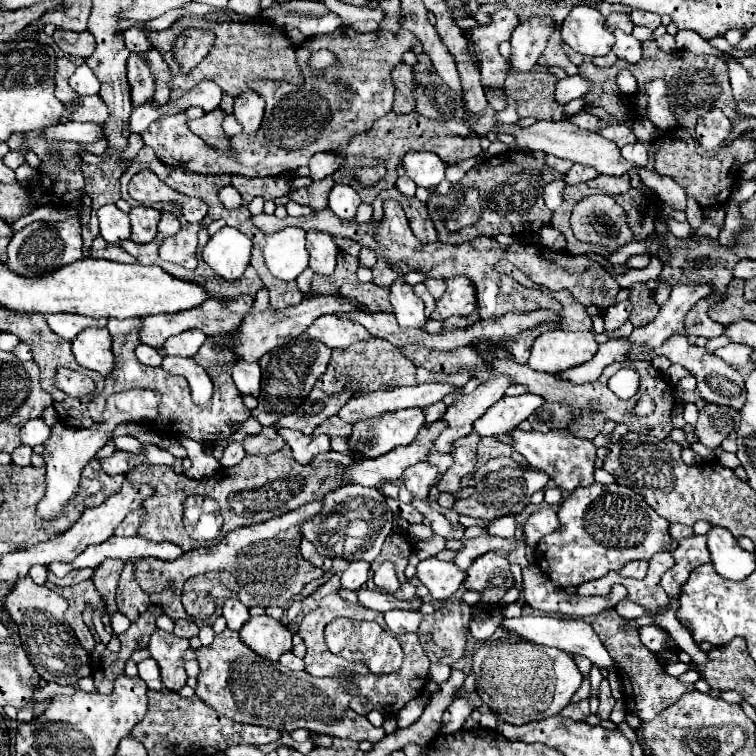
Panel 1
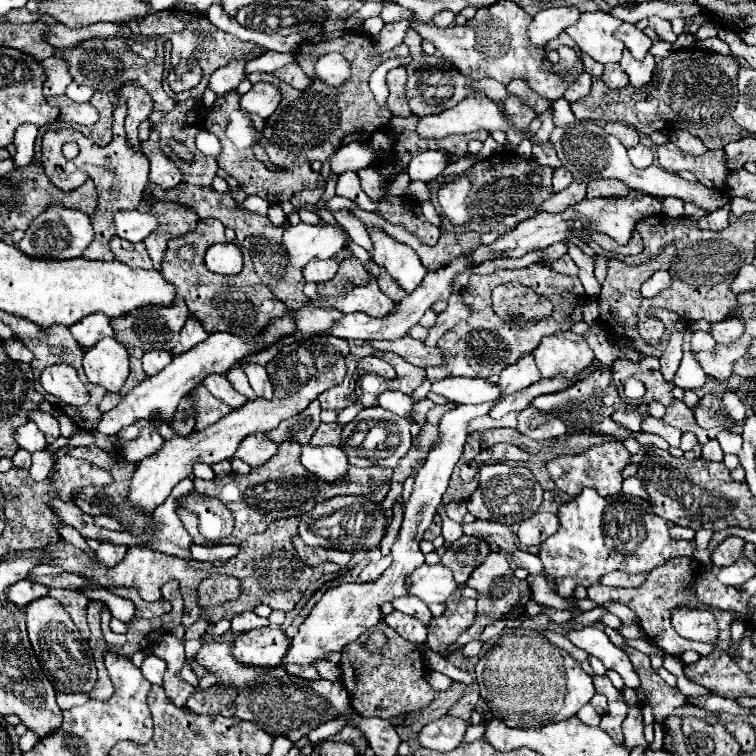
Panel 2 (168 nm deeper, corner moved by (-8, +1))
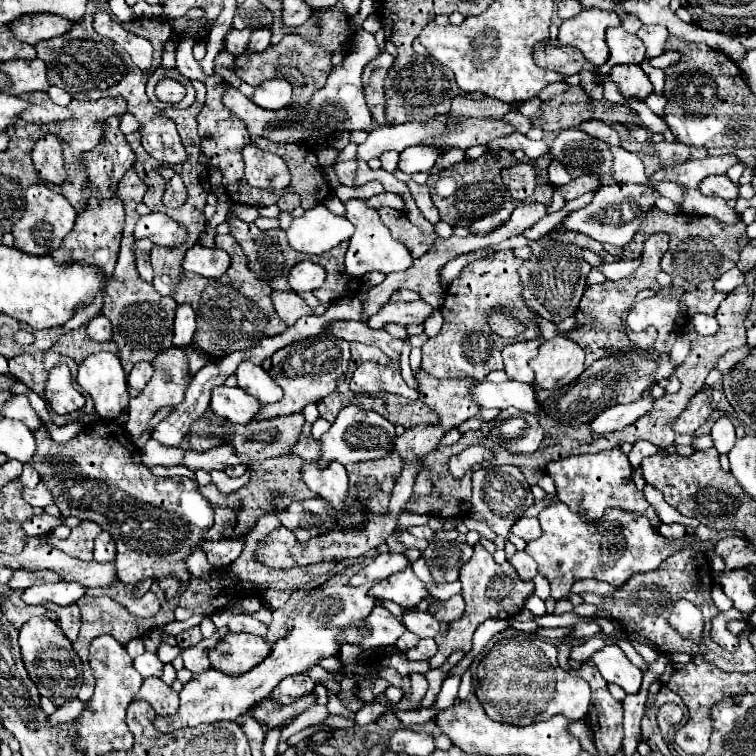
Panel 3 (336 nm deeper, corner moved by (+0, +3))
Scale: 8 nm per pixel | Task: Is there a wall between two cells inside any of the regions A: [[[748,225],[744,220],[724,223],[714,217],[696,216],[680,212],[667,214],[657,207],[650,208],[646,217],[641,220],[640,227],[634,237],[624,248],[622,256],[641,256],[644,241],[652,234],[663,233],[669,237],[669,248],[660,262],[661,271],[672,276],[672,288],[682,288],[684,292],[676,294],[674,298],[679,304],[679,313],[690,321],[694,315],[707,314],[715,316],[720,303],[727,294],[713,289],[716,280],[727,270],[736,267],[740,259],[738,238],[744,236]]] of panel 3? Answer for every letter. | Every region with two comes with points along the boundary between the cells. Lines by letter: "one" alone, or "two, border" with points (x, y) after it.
A: one

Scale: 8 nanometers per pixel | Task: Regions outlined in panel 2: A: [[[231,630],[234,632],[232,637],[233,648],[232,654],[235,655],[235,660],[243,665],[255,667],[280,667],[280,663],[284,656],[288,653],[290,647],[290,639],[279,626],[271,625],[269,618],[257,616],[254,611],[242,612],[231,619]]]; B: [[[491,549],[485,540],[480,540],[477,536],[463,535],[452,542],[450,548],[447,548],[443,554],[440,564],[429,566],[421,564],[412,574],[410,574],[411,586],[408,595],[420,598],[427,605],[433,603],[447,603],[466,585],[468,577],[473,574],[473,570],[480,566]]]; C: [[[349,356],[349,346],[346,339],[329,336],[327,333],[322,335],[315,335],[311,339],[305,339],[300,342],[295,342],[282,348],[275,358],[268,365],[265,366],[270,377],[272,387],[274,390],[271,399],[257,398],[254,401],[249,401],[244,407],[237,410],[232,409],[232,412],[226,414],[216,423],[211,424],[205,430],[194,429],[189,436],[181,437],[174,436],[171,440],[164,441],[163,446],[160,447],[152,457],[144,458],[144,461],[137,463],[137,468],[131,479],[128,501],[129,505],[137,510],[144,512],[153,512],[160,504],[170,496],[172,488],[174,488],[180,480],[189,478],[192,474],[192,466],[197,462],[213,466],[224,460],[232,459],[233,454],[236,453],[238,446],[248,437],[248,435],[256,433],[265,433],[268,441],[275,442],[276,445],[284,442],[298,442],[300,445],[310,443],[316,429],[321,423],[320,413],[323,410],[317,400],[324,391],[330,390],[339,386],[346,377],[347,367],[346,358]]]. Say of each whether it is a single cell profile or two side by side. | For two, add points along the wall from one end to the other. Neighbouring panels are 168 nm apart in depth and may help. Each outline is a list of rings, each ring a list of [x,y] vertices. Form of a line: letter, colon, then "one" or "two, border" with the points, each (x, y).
A: two, border (270, 625), (252, 629), (234, 634)
B: two, border (440, 563), (451, 571), (455, 583), (461, 588)
C: two, border (316, 399), (301, 412), (288, 419), (284, 419), (266, 434)

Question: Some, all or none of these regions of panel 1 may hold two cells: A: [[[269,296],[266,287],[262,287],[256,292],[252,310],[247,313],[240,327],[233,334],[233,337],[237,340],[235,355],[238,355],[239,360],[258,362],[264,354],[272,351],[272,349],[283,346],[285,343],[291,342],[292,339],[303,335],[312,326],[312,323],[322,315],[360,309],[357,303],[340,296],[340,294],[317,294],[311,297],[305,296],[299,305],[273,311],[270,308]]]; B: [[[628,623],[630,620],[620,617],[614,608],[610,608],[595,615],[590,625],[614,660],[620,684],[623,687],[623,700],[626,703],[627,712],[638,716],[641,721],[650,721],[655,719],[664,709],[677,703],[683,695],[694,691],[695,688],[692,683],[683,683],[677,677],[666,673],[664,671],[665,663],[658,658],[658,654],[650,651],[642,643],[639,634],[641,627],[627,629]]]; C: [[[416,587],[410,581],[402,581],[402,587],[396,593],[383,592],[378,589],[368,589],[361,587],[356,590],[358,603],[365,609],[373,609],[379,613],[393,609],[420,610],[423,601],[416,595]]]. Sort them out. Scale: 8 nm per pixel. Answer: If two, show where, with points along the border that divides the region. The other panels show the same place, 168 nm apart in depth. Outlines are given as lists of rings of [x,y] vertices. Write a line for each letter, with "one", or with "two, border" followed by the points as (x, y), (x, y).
A: one
B: one
C: two, border (392, 596), (398, 599), (417, 598)

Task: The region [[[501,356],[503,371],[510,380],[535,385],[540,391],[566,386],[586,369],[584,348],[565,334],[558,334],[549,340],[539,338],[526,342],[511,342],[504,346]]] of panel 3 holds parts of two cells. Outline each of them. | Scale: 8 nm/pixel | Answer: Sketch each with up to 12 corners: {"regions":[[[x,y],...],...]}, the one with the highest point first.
{"regions":[[[569,335],[541,339],[529,360],[540,391],[561,388],[586,369]],[[541,338],[514,341],[501,356],[510,380],[533,385],[529,360]]]}

